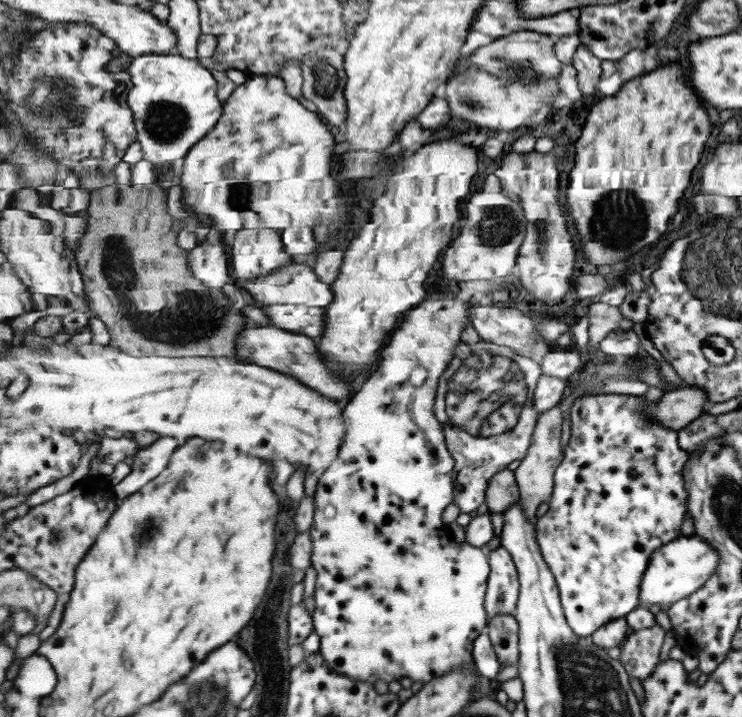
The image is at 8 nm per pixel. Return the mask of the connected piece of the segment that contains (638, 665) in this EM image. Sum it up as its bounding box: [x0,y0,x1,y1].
[620,624,665,682]

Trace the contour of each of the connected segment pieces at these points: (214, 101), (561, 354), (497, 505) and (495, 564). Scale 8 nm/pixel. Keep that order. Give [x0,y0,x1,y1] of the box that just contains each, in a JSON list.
[[129,54,224,169],[541,347,581,380],[487,470,521,512],[485,546,521,622]]

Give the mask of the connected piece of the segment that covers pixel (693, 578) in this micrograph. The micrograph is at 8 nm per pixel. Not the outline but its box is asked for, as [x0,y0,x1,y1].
[643,534,719,609]

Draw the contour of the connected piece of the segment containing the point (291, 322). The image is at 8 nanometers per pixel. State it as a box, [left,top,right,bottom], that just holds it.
[268,304,326,338]

